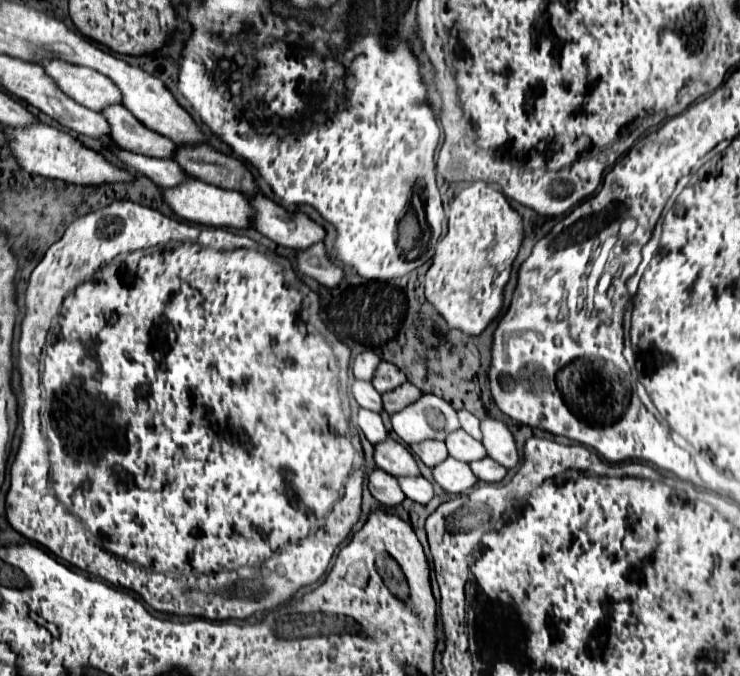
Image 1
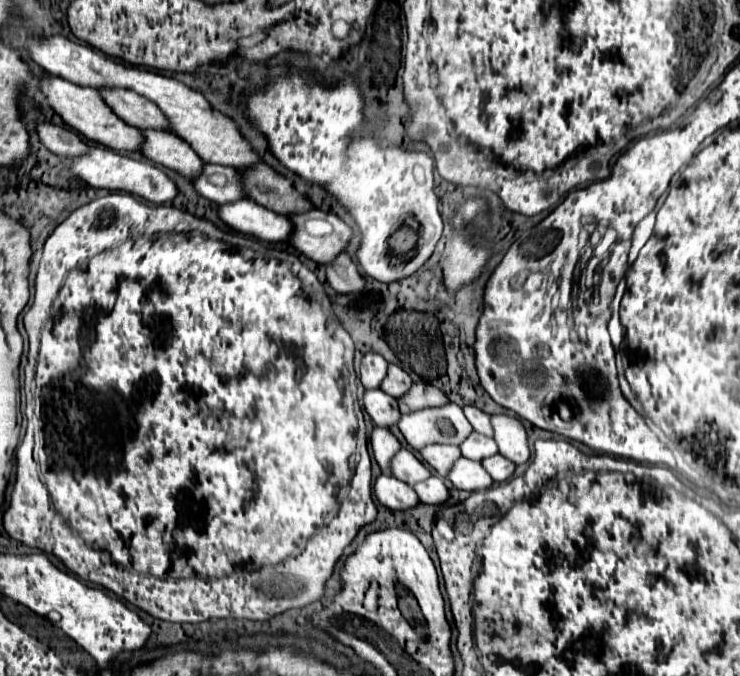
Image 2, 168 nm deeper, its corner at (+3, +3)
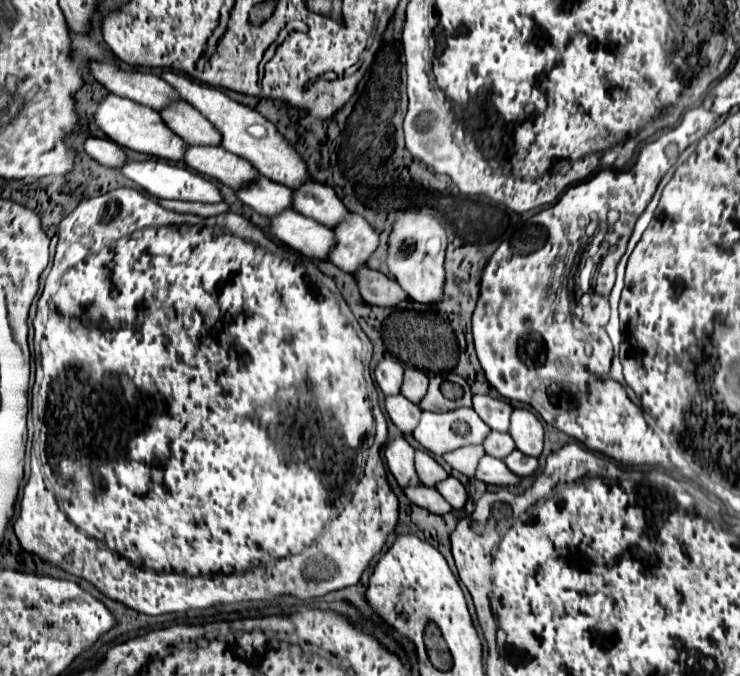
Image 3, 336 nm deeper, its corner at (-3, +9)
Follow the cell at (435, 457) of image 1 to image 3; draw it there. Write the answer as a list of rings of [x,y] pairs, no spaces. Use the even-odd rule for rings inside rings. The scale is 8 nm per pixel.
[[[464,446],[454,452],[448,452],[444,460],[458,472],[462,472],[468,478],[474,478],[476,464],[480,462],[480,456],[484,456],[484,446]]]

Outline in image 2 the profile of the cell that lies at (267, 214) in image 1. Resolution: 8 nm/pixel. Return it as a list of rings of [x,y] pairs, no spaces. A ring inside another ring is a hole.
[[[310,208],[300,214],[288,214],[288,218],[294,226],[290,244],[318,264],[326,264],[340,254],[352,236],[350,226],[346,226],[336,214],[328,214],[318,208]],[[316,222],[324,224],[324,232],[320,232],[322,228],[316,226]]]

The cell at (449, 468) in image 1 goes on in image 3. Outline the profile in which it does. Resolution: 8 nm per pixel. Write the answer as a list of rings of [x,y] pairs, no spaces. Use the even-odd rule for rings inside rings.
[[[488,454],[480,460],[478,470],[476,470],[476,478],[486,484],[496,484],[496,486],[518,486],[522,480],[520,476],[510,472],[502,460],[492,458]]]

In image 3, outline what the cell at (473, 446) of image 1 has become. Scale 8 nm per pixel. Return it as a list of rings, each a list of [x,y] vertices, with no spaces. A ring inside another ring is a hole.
[[[492,430],[492,432],[488,434],[488,438],[484,440],[484,448],[486,448],[486,452],[488,452],[490,456],[502,460],[502,458],[506,458],[510,452],[516,450],[516,444],[514,444],[514,440],[512,440],[510,434],[502,434],[502,432]]]

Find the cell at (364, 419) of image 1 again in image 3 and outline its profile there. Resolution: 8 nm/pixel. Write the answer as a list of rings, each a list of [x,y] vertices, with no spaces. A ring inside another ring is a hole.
[[[402,436],[394,438],[386,446],[384,454],[386,454],[390,472],[394,474],[394,478],[402,488],[420,484],[420,478],[416,476],[416,468],[414,468],[414,448]]]

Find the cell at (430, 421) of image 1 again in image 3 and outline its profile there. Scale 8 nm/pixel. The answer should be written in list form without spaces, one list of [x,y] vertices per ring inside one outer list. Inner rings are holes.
[[[458,408],[450,412],[422,412],[414,438],[432,454],[444,456],[462,446],[482,444],[490,428],[480,420],[472,408]]]

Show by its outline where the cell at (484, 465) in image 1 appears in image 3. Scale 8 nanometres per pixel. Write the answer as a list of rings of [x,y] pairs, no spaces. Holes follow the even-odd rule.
[[[514,450],[510,456],[504,458],[504,462],[518,476],[532,476],[538,470],[538,458],[528,458],[520,450]]]

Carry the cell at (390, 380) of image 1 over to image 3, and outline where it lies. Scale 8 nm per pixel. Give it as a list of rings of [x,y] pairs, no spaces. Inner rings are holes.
[[[406,368],[406,372],[404,372],[404,384],[402,384],[402,394],[410,402],[418,404],[424,398],[426,390],[428,390],[428,376],[424,372],[416,370],[416,368]]]

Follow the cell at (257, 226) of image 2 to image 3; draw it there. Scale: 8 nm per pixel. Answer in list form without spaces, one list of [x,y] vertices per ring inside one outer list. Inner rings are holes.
[[[286,210],[270,222],[272,234],[290,246],[292,250],[318,260],[328,260],[328,252],[332,252],[332,244],[336,238],[332,236],[332,228],[318,224],[312,218],[298,214],[296,210]]]

